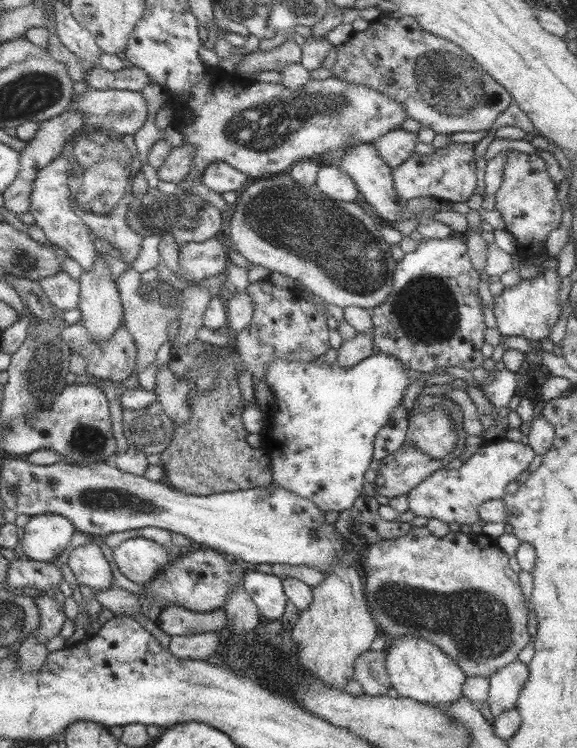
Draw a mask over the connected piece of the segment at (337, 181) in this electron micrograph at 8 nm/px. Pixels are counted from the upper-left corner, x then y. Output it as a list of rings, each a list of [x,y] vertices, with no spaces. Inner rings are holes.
[[[319,165],[314,185],[322,191],[322,194],[343,202],[353,203],[358,192],[350,175],[332,165]]]

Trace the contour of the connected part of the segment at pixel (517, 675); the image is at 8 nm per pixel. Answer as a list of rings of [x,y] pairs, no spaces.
[[[518,660],[490,674],[486,702],[493,719],[514,708],[518,692],[528,676],[528,668]]]

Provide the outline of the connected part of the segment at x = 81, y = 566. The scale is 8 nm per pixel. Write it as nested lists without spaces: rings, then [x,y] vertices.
[[[93,541],[72,549],[67,564],[77,579],[78,586],[83,585],[97,591],[104,591],[113,586],[109,564]]]

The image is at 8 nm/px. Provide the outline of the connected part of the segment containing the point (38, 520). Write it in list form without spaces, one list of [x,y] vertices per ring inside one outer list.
[[[39,514],[30,518],[25,526],[25,535],[22,539],[24,554],[29,559],[39,562],[55,562],[57,556],[68,550],[71,545],[71,536],[75,527],[70,519],[57,514]]]

